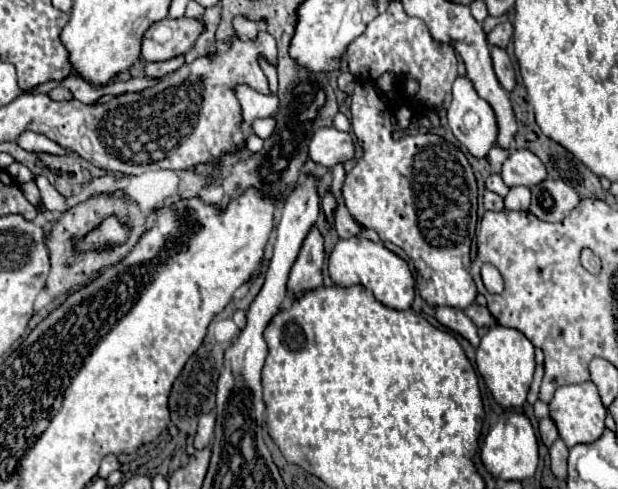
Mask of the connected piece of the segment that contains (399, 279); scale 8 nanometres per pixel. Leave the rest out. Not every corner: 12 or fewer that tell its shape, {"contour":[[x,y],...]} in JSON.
{"contour":[[338,240],[328,270],[388,308],[412,306],[408,262],[382,242]]}

